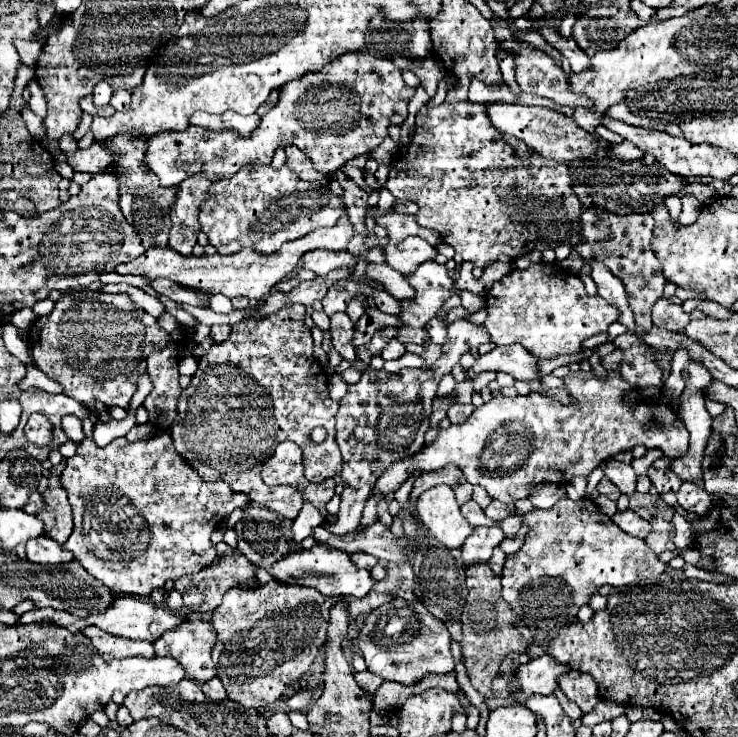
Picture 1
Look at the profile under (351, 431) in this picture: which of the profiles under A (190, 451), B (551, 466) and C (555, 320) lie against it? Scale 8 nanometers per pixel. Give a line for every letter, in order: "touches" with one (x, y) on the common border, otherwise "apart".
A: touches (335, 438)
B: touches (393, 463)
C: touches (487, 332)

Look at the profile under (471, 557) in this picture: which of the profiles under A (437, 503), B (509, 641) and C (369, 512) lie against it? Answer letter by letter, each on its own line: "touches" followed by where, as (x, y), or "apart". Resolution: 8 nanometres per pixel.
A: touches (466, 538)
B: touches (476, 562)
C: apart

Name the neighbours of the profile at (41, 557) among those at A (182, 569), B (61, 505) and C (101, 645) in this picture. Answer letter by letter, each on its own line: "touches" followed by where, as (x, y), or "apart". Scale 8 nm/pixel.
A: touches (68, 550)
B: touches (53, 538)
C: apart

